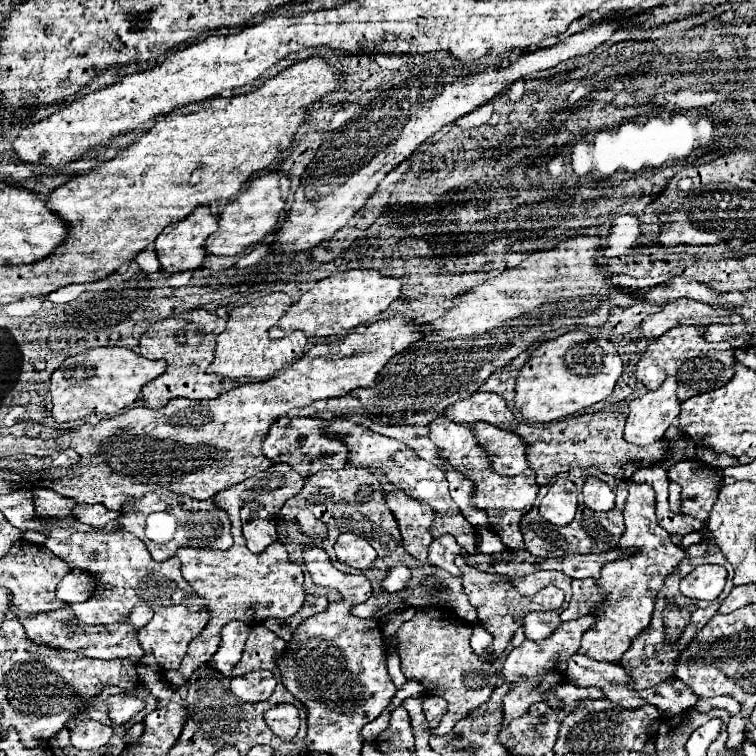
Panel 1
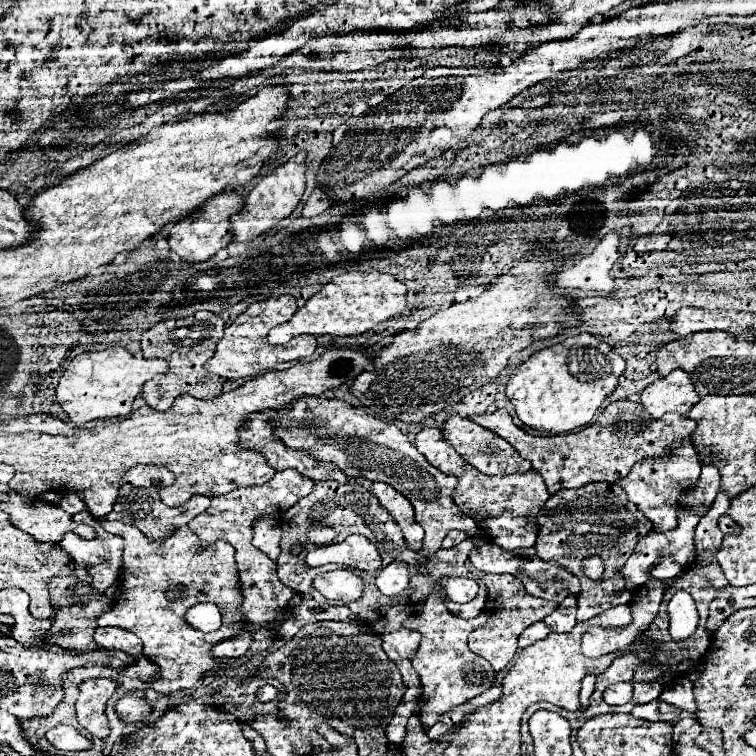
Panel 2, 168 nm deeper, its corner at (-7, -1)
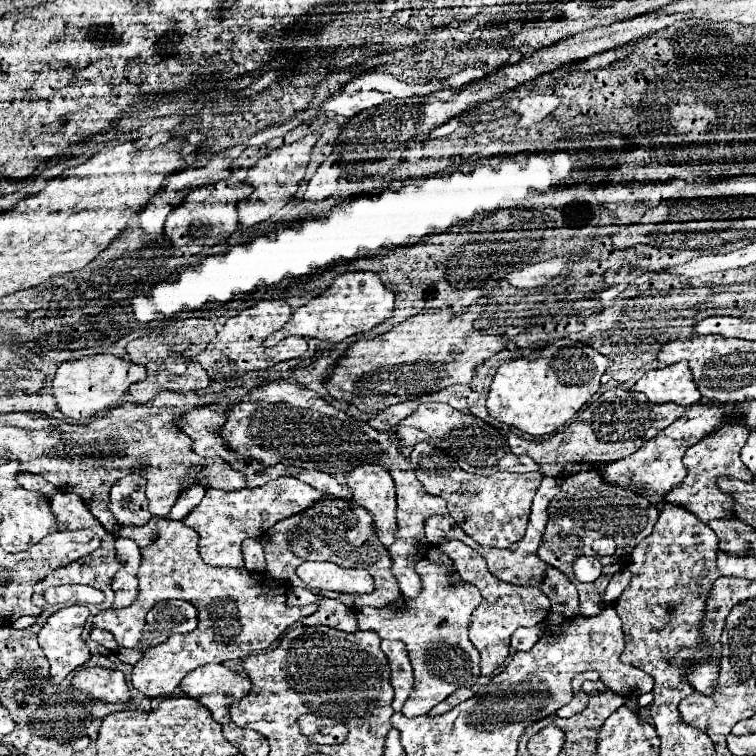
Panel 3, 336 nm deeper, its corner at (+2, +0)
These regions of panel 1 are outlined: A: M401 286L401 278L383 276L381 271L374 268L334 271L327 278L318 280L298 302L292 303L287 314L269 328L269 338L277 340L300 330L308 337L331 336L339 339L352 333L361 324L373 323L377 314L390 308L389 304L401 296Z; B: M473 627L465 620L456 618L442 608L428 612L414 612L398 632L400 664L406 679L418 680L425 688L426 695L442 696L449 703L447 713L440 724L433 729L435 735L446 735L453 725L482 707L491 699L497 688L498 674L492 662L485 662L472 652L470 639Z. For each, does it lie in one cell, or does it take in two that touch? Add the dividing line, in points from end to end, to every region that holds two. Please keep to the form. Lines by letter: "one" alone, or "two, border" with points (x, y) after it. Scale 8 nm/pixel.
A: one
B: one

